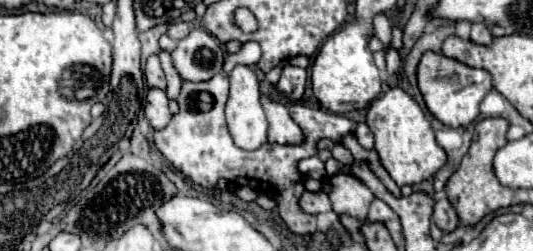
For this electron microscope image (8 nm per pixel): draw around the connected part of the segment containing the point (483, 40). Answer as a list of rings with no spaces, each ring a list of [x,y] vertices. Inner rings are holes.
[[[473,24],[471,26],[471,42],[489,46],[493,42],[493,36],[491,36],[491,32],[483,24]]]

